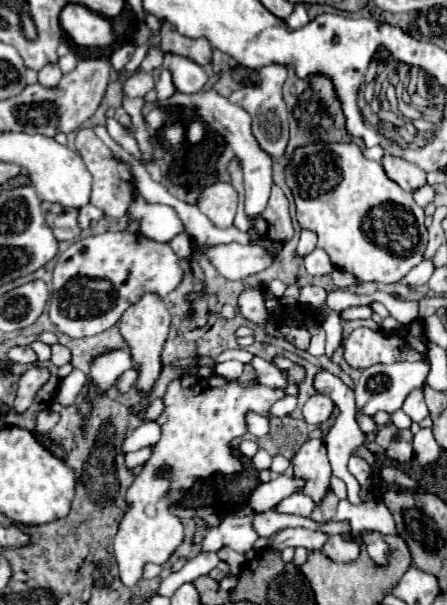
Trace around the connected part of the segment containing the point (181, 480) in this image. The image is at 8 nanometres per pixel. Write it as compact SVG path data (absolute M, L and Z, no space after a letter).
M219 375L199 379L193 387L183 389L179 379L171 381L165 393L165 411L157 419L161 425L161 439L153 447L151 459L145 463L137 479L127 491L131 503L125 513L119 533L115 535L113 549L119 565L123 585L133 587L147 563L167 563L173 551L183 543L181 519L169 513L169 503L179 501L183 493L195 483L195 479L209 477L213 473L239 473L241 461L231 455L229 443L247 433L245 413L257 411L269 417L269 407L285 393L263 385L239 387L237 381L227 381Z

